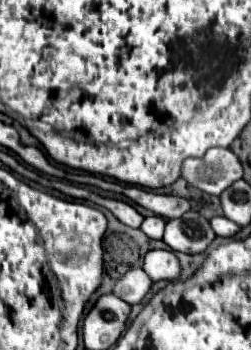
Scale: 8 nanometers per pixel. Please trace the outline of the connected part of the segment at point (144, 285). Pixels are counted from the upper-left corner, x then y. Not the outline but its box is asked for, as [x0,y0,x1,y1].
[113,267,153,305]

